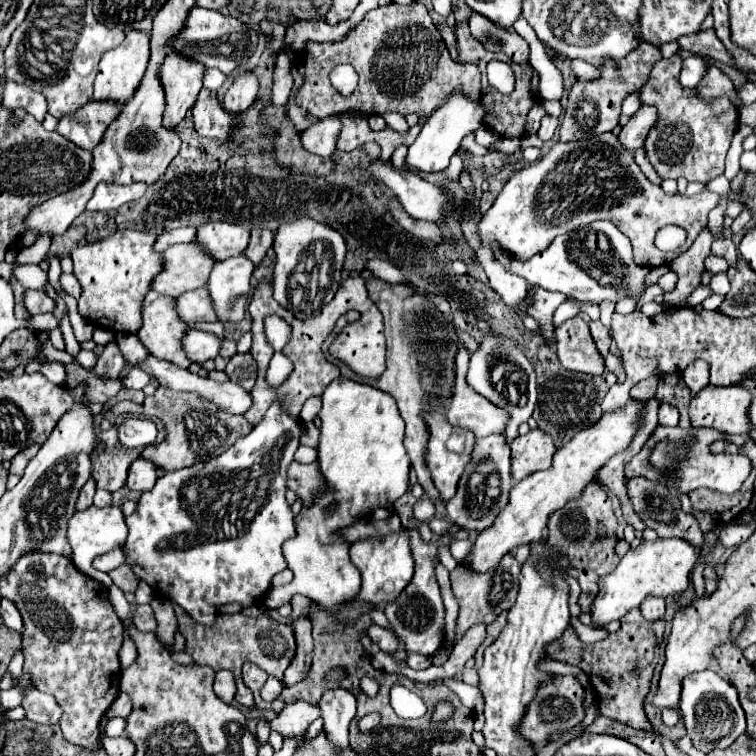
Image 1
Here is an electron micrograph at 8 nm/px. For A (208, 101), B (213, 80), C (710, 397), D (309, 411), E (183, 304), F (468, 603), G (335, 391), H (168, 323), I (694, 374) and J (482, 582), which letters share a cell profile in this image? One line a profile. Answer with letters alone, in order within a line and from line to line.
A
B
C
D
E
F J
G
H
I

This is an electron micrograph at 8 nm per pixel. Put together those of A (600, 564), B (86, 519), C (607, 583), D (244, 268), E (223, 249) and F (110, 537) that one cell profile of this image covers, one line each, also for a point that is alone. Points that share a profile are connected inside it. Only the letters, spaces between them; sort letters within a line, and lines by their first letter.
A
B F
C
D
E

